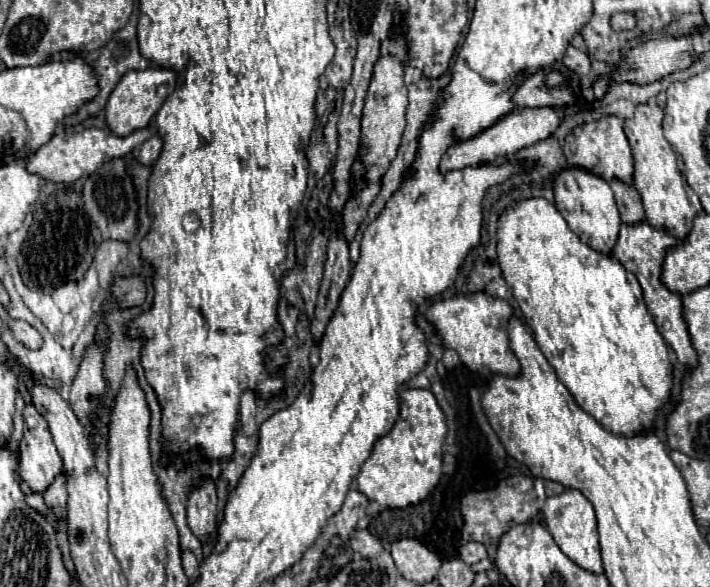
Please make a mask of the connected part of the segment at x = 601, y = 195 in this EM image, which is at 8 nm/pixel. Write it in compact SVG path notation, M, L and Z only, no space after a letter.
M564 169L554 177L554 197L556 209L566 219L568 227L580 237L580 241L598 253L610 255L622 225L610 185L602 177L596 177L584 169Z

